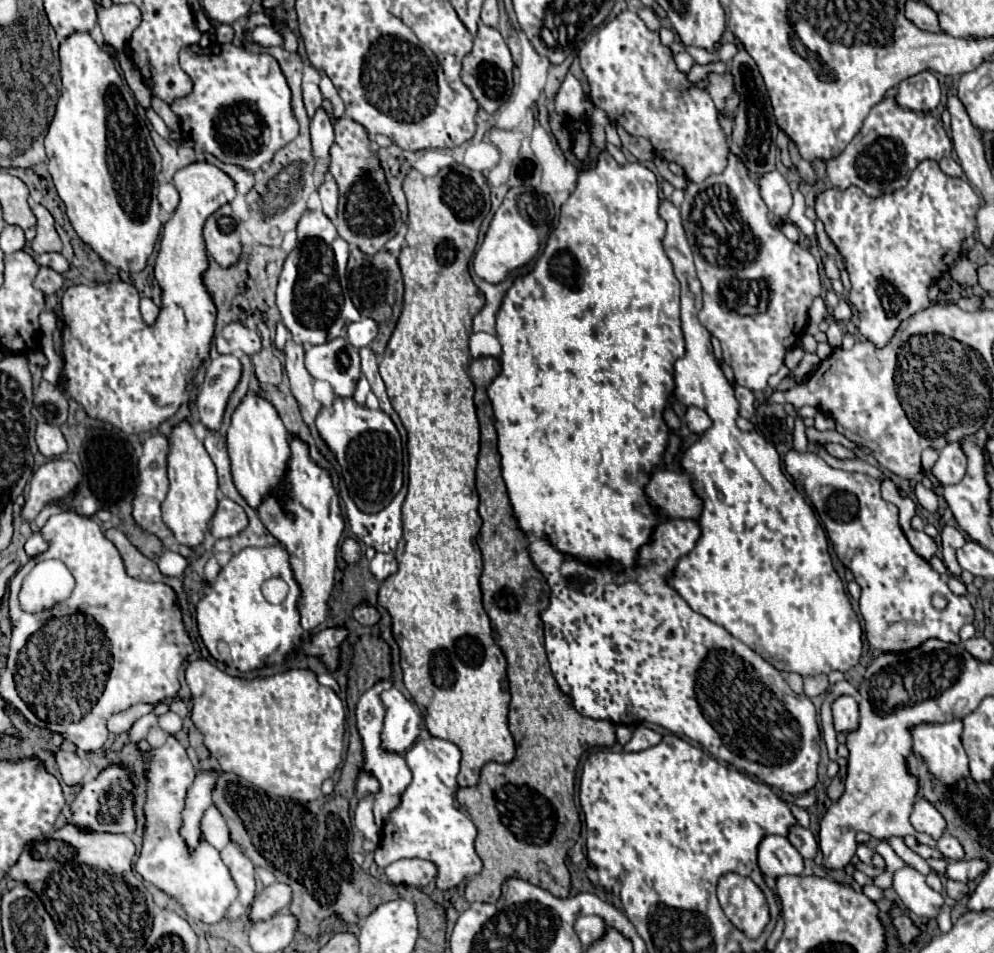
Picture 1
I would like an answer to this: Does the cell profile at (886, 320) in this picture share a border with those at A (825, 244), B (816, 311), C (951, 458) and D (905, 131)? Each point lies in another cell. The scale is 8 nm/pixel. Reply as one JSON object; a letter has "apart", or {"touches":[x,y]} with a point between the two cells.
{"A":{"touches":[828,234]},"B":"apart","C":"apart","D":{"touches":[888,192]}}

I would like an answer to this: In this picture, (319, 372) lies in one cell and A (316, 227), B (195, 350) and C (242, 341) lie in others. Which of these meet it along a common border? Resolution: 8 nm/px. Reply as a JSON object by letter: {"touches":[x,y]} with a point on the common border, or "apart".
{"A":{"touches":[326,341]},"B":"apart","C":"apart"}

